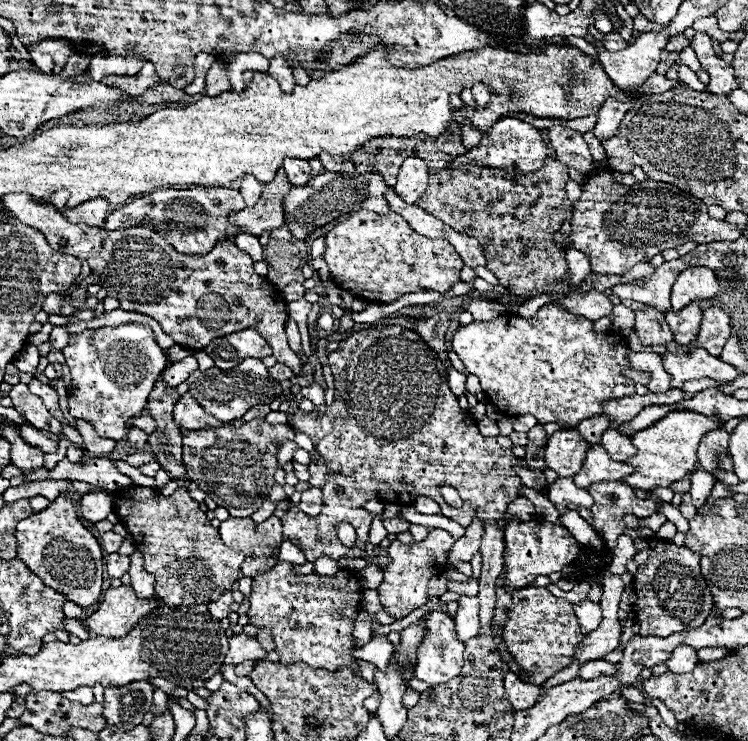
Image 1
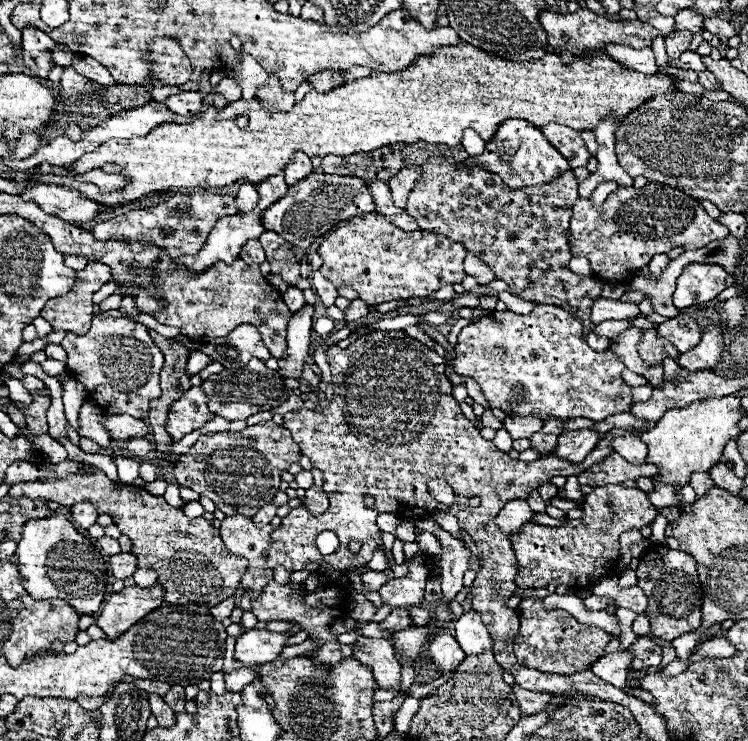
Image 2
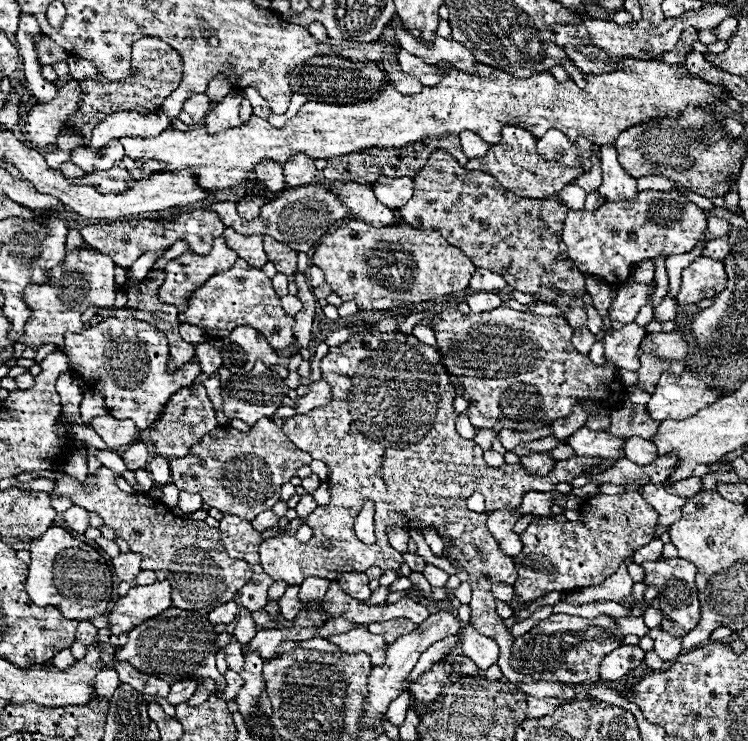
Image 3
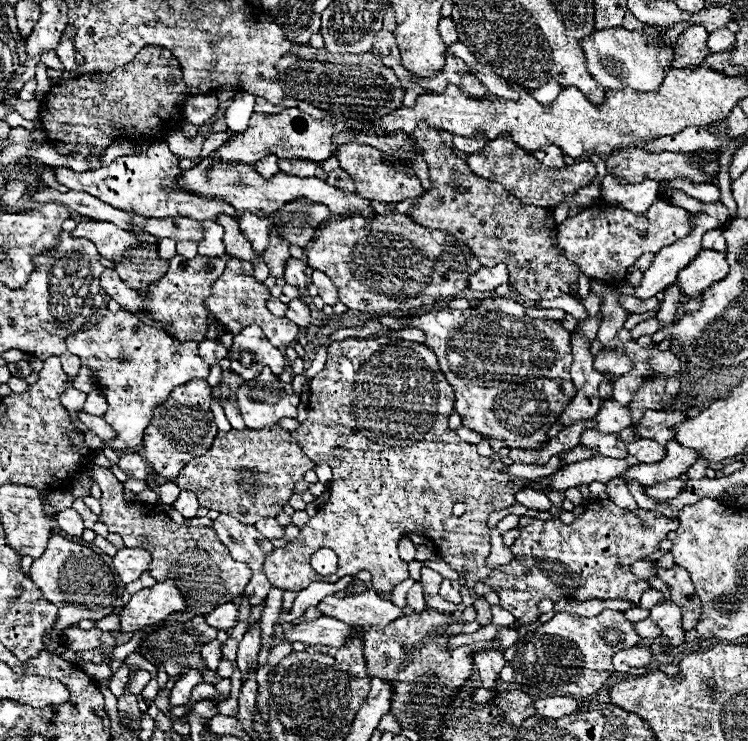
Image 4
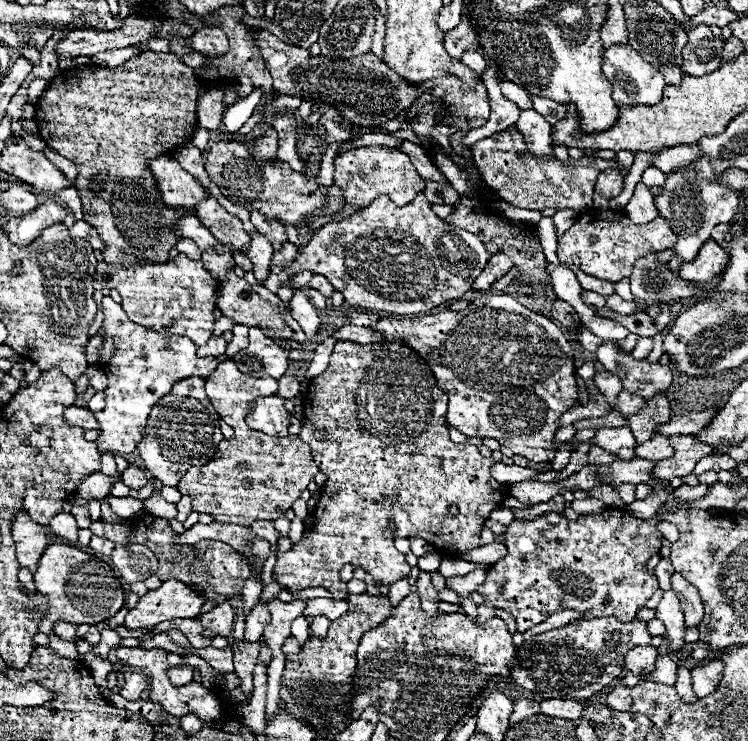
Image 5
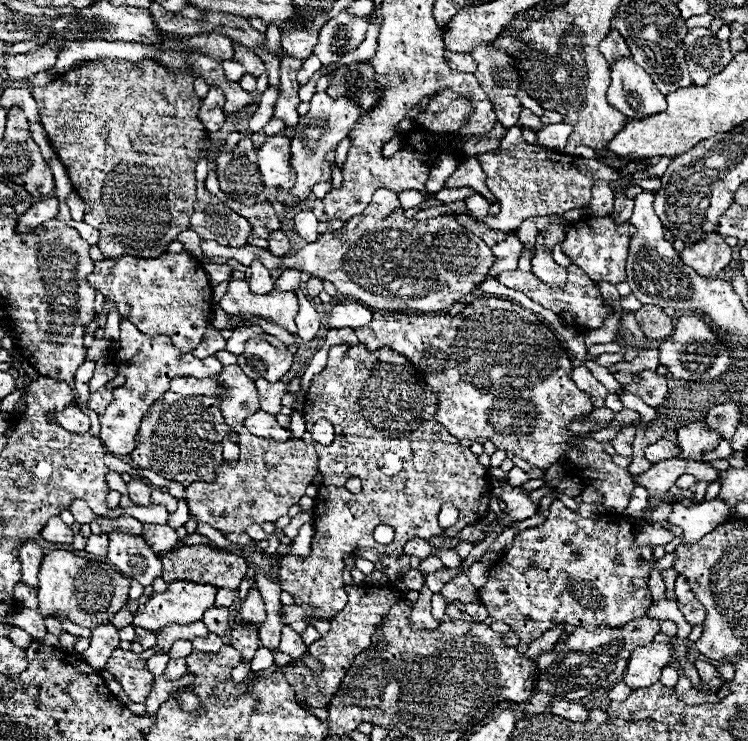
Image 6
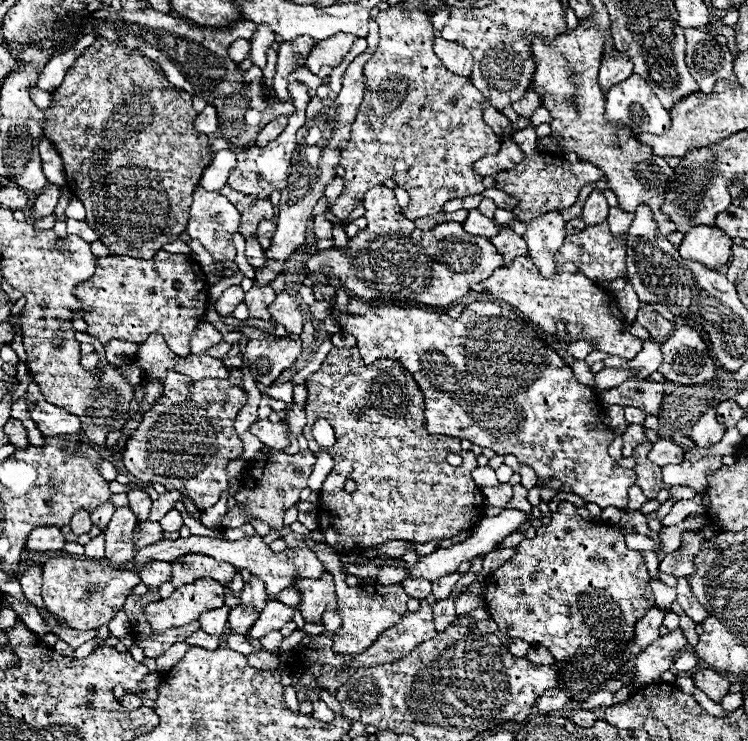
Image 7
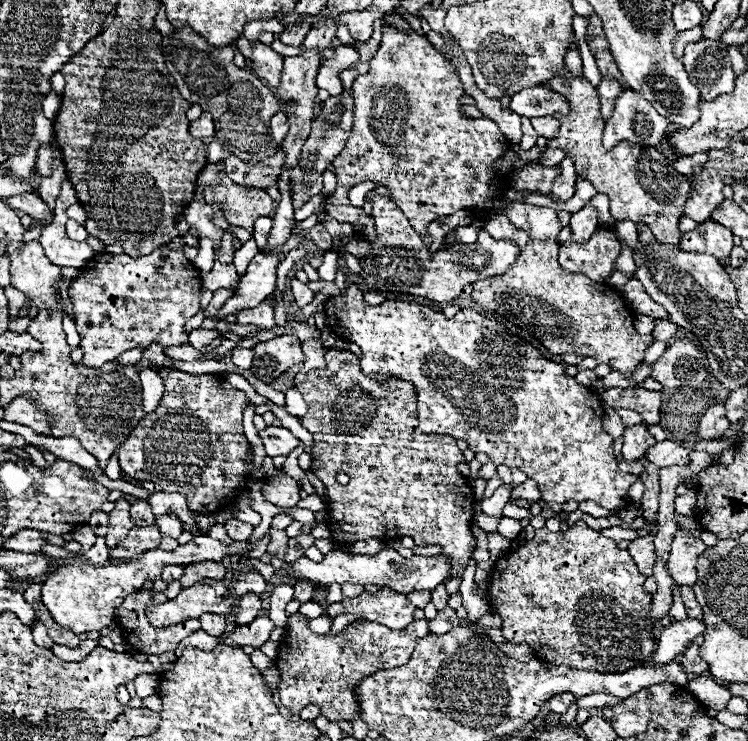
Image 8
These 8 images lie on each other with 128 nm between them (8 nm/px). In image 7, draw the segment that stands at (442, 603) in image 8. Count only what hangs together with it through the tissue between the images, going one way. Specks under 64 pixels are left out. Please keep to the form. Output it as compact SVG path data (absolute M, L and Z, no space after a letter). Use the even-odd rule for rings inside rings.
M454 572L454 574L450 574L450 576L446 576L446 578L440 578L438 582L432 584L432 594L434 594L436 602L440 602L440 600L444 600L444 598L450 596L450 592L452 592L452 588L456 586L456 582L460 580L460 576L462 576L462 574Z

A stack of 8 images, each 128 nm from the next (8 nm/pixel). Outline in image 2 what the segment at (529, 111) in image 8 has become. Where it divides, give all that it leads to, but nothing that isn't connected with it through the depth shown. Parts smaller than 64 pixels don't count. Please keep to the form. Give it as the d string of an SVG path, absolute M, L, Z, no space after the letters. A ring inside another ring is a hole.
M550 122L546 128L542 128L542 134L570 162L572 168L586 166L586 162L590 160L590 154L586 150L586 144L580 138L578 130L572 130L568 126L560 126L556 122Z

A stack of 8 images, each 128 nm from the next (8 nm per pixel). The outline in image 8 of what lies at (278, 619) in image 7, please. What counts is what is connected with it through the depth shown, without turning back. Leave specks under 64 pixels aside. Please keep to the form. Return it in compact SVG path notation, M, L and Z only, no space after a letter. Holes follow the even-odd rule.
M262 614L262 616L254 618L254 622L246 624L246 626L238 626L236 630L232 630L222 640L222 644L238 646L238 648L244 648L244 646L260 648L270 638L272 628L274 628L274 622L268 618L268 614Z

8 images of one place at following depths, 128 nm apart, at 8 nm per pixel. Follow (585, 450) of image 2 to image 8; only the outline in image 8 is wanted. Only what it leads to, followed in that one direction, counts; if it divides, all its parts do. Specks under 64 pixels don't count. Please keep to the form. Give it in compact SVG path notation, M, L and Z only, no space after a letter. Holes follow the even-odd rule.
M636 424L624 430L624 448L622 448L622 456L624 460L640 460L646 456L646 450L650 446L656 444L656 440L652 438L652 434L648 432L648 428L644 424Z

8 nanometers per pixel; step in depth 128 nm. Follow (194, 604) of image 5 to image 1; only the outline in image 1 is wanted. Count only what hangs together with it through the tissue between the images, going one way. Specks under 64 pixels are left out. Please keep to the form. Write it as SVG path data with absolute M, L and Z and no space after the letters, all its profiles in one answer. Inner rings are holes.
M132 586L110 588L100 608L82 624L96 636L122 638L138 624L142 614L148 614L156 606L158 602L152 598L138 598Z

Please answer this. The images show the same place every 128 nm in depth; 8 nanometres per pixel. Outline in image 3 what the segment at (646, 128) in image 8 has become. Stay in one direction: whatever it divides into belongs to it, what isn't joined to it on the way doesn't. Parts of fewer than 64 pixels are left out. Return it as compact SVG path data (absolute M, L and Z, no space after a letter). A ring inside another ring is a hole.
M710 6L710 8L702 8L702 10L692 10L690 14L682 14L678 18L666 18L662 24L654 26L648 20L636 20L630 26L618 26L616 22L608 22L608 20L582 20L582 24L578 26L554 26L554 34L556 34L556 44L562 46L562 50L566 50L566 54L570 56L570 60L584 72L584 74L602 74L602 72L616 72L618 70L618 62L624 58L634 58L634 60L656 60L660 58L664 52L670 52L678 38L682 36L682 32L686 28L696 28L696 30L712 30L716 28L722 18L730 16L732 8L724 6Z

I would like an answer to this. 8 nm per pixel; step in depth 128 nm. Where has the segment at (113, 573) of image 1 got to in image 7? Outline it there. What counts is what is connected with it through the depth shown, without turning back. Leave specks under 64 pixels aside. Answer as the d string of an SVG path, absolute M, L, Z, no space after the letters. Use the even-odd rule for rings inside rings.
M124 506L116 508L104 536L106 536L106 558L114 564L126 564L134 558L136 550L132 546L132 532L138 524L134 512ZM152 562L148 570L142 570L140 582L146 586L160 586L162 582L170 582L172 576L172 566L170 562Z

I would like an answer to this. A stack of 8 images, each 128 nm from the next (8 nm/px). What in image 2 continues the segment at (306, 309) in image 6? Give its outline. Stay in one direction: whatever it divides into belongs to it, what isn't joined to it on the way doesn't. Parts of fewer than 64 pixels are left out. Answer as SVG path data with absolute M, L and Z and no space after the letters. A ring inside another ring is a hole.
M288 288L288 292L284 292L282 298L284 298L286 306L288 306L292 312L298 312L298 310L306 304L304 294L302 294L302 290L298 290L298 288Z

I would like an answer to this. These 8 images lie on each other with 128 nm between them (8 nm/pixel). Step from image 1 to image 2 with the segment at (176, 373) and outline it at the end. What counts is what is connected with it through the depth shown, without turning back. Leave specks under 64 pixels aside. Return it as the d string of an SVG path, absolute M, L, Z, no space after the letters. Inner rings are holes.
M192 352L190 358L188 358L188 366L186 366L186 370L188 370L190 376L194 376L194 374L202 372L206 366L210 366L212 362L214 362L214 360L212 360L208 354L204 354L204 352Z

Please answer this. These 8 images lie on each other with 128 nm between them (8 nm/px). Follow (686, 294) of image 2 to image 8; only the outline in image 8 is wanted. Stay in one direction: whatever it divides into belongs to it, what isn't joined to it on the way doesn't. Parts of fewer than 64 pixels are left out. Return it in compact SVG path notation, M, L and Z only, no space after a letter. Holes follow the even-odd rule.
M702 222L694 230L682 234L680 248L686 252L706 252L716 256L718 260L726 260L732 250L732 236L730 230L718 226L718 222Z

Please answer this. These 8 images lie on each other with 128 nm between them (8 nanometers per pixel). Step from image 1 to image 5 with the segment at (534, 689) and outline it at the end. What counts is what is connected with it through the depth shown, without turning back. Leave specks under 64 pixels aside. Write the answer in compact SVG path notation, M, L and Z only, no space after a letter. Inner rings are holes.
M552 698L552 700L544 700L540 704L542 714L546 716L554 716L554 718L562 718L562 720L576 720L582 716L584 706L580 702L574 700L562 700L562 698Z

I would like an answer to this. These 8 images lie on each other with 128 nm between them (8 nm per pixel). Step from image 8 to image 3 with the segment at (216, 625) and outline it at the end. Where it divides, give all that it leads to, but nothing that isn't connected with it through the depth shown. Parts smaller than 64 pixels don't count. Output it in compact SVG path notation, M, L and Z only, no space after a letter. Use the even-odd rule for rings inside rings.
M234 600L214 608L210 614L208 614L208 620L212 624L230 624L236 620L236 614L238 614L238 604Z

